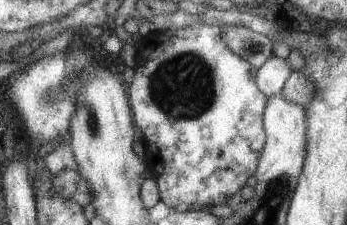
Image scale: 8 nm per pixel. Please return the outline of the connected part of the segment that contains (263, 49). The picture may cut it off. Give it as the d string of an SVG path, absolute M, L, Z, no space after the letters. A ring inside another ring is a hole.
M242 26L222 28L225 44L256 71L274 55L274 43L271 38L254 33Z

